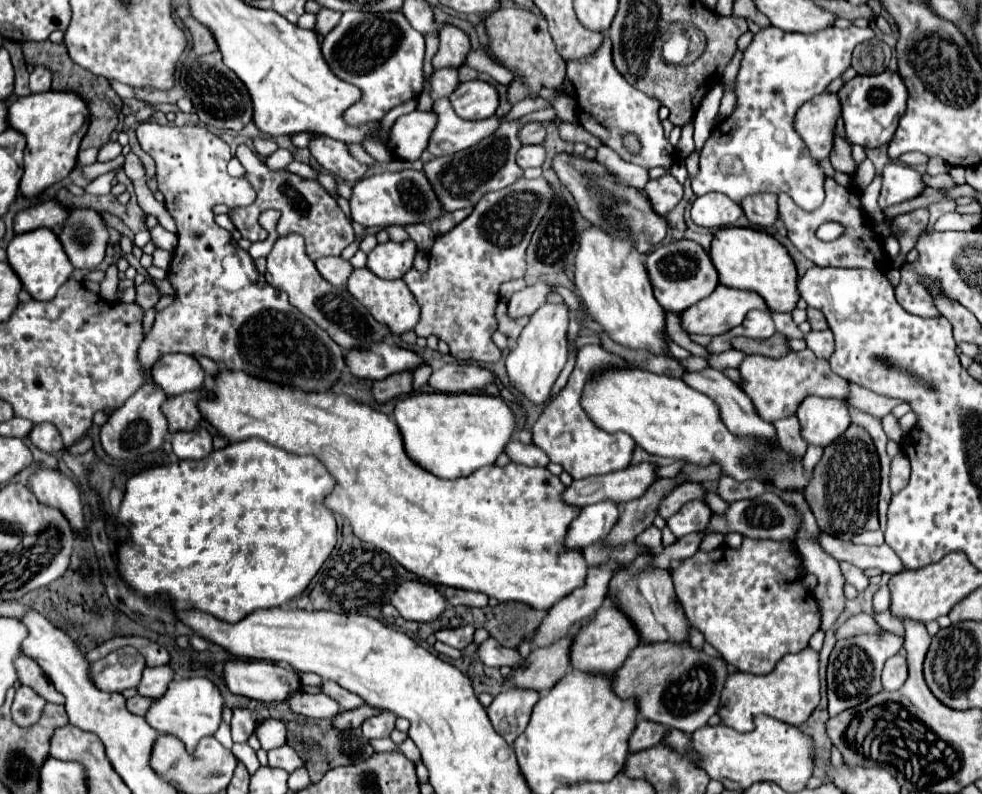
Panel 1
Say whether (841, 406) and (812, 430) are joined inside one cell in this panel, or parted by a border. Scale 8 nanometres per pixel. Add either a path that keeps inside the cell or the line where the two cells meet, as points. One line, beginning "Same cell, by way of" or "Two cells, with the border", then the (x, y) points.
Same cell, by way of (811, 426)

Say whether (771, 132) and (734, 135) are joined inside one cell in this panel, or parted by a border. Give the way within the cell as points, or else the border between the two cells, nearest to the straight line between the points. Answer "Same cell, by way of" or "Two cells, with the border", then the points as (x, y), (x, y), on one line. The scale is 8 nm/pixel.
Same cell, by way of (751, 124)

